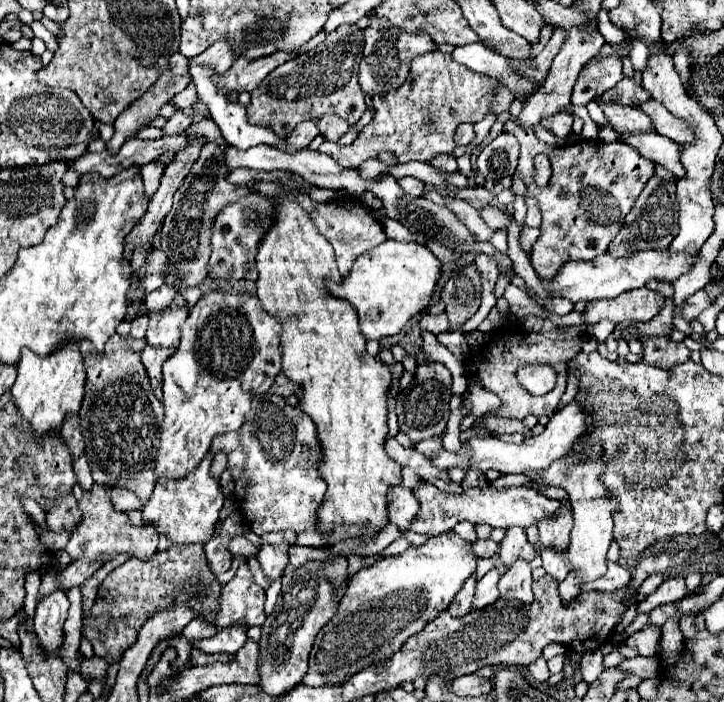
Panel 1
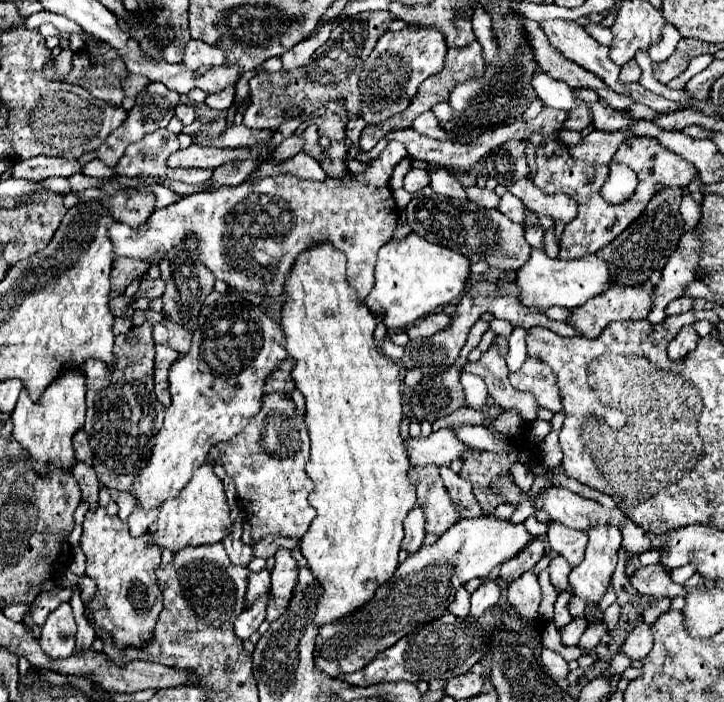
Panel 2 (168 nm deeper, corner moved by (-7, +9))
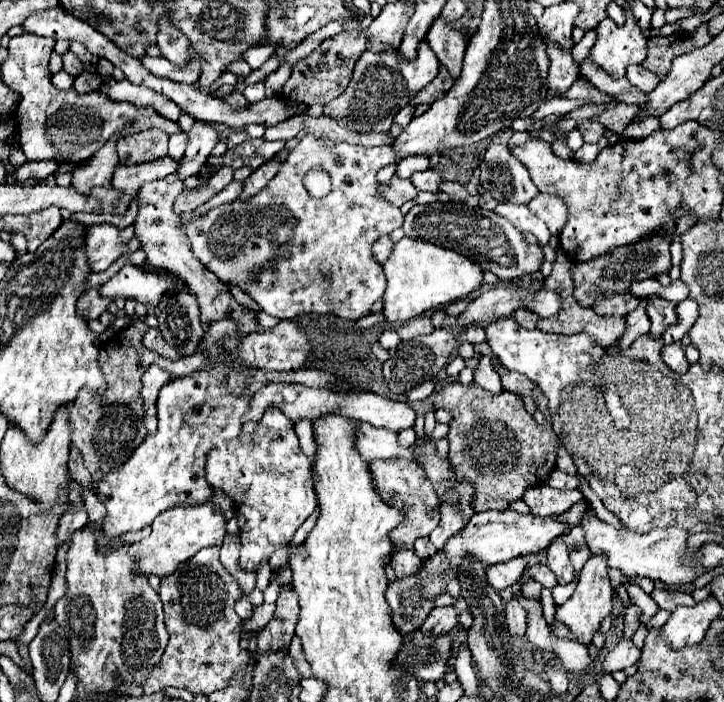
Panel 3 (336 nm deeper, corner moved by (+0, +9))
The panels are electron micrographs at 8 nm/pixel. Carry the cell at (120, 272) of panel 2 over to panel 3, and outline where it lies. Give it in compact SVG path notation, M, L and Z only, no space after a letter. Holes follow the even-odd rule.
M90 288L86 290L80 300L78 300L78 312L80 316L84 316L86 320L94 320L98 318L102 312L108 310L112 300L108 300L106 296L100 296L100 290L98 288Z

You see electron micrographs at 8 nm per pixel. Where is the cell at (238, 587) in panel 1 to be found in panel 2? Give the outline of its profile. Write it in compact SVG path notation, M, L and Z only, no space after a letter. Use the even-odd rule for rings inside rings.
M261 570L257 574L249 576L249 586L247 586L247 596L245 596L245 604L251 606L261 594L265 594L269 590L269 572Z

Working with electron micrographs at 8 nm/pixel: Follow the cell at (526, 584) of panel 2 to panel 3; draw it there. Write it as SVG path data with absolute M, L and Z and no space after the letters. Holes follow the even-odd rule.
M510 600L506 604L506 626L510 630L510 634L522 638L528 630L528 624L526 624L526 612L522 608L522 604L518 600Z

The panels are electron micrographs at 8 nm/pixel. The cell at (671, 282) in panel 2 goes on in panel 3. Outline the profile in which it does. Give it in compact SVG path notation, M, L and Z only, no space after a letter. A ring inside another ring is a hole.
M640 298L640 304L626 316L626 332L620 338L620 346L628 348L638 336L644 336L650 332L650 320L646 314L648 298Z

